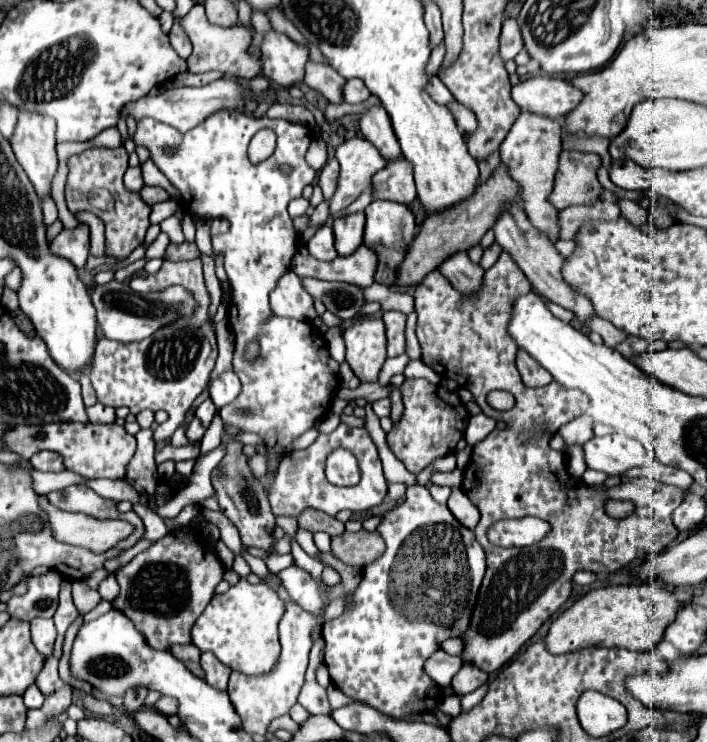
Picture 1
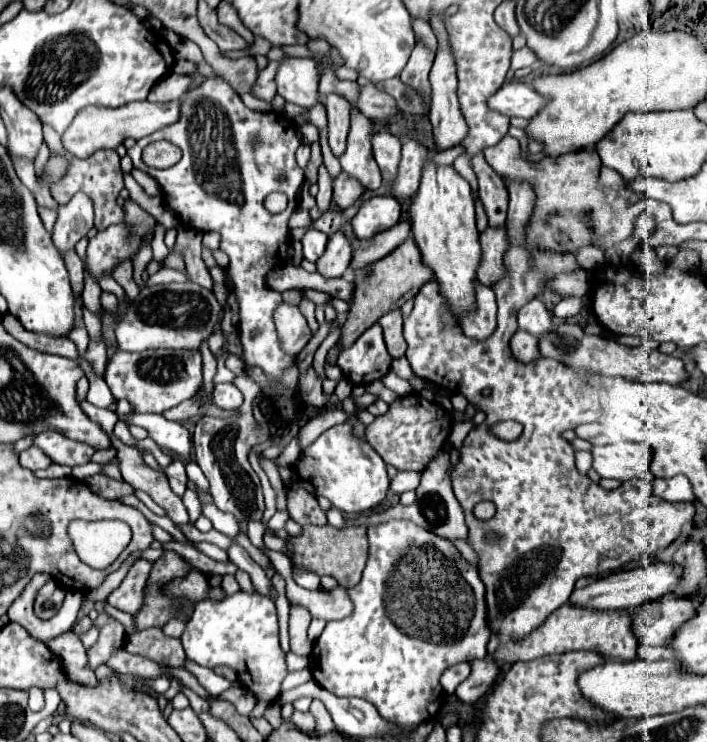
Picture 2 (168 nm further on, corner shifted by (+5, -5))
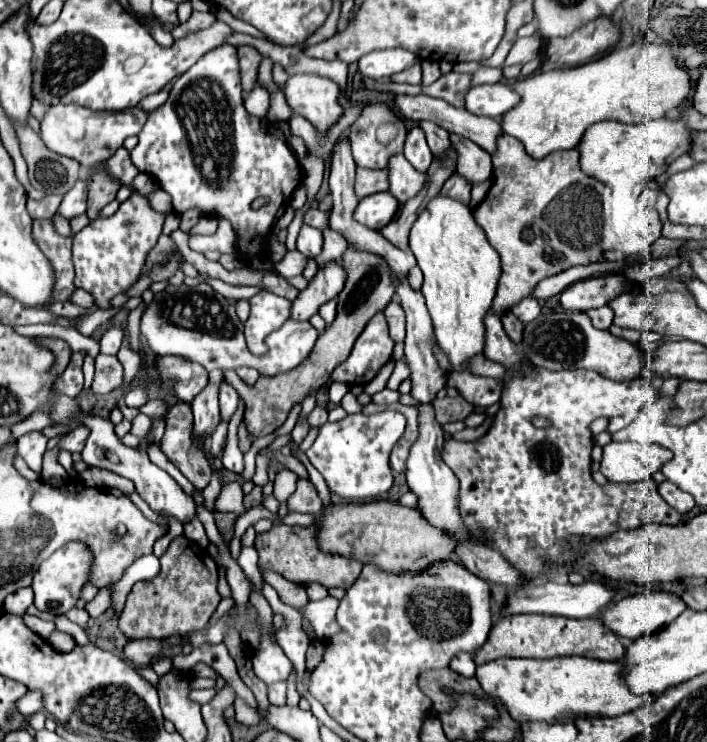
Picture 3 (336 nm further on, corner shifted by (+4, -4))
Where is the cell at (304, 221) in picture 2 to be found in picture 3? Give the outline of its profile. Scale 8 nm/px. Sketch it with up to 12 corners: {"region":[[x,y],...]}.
{"region":[[308,208],[304,224],[324,230],[328,216],[318,208]]}

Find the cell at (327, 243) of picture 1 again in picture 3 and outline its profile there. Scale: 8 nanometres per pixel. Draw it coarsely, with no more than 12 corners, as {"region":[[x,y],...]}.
{"region":[[304,224],[296,246],[304,256],[322,252],[322,232]]}

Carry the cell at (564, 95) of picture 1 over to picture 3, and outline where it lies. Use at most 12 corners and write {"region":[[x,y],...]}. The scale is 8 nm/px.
{"region":[[508,82],[472,86],[466,110],[498,118],[520,104]]}

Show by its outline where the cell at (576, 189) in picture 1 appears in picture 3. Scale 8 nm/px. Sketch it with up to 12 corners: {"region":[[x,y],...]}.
{"region":[[500,134],[474,216],[500,254],[492,308],[602,262],[612,190],[576,148]]}

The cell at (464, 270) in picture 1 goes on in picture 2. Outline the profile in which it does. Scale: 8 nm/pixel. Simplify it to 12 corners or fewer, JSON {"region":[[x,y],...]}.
{"region":[[477,285],[477,311],[461,317],[467,337],[485,341],[495,331],[495,293]]}

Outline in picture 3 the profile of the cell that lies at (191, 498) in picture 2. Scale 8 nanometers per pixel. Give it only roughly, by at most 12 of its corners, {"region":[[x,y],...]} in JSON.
{"region":[[198,518],[184,524],[184,536],[204,548],[210,544]]}

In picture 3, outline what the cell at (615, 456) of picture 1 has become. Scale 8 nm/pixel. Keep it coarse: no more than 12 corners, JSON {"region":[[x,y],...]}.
{"region":[[610,442],[600,472],[640,482],[672,454],[660,444]]}

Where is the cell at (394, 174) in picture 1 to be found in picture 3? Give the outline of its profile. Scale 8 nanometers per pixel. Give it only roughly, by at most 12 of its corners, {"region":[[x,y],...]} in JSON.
{"region":[[414,126],[404,144],[404,156],[426,172],[432,152],[424,132]]}

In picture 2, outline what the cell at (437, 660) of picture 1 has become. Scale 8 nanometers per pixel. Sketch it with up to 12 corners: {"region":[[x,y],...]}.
{"region":[[469,663],[449,667],[441,675],[441,687],[455,693],[455,687],[471,673]]}

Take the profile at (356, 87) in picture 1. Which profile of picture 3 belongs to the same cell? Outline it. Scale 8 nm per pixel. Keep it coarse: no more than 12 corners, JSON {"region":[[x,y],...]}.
{"region":[[394,96],[406,120],[432,120],[490,154],[500,124],[432,96]]}

